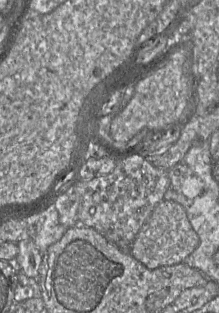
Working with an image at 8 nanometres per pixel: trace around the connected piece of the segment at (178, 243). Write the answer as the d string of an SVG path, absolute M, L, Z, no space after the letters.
M162 200L138 232L130 247L130 254L146 268L156 269L185 262L199 242L185 208L175 201Z

